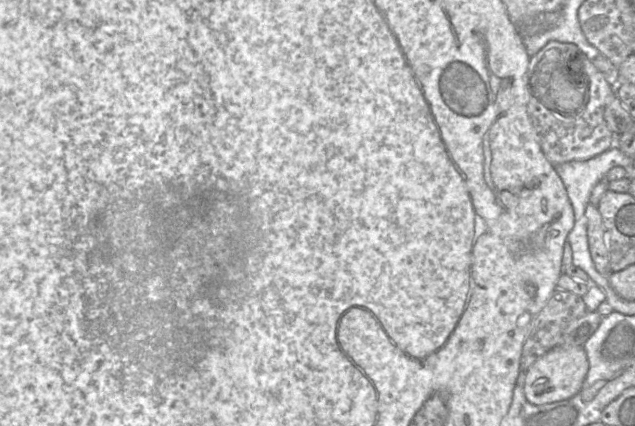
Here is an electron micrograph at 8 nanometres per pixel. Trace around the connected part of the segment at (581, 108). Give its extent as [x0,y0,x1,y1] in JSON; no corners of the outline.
[527,41,618,165]

